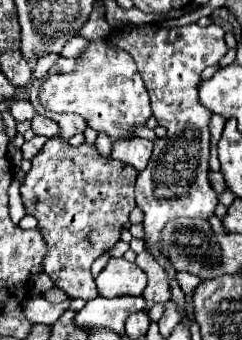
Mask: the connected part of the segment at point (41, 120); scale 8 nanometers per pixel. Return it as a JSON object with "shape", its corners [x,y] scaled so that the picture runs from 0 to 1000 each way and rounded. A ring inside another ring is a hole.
{"shape":[[[140,338],[132,350],[132,385],[149,397],[182,397],[182,403],[231,403],[240,397],[240,368],[215,350],[190,350],[174,338]]]}

